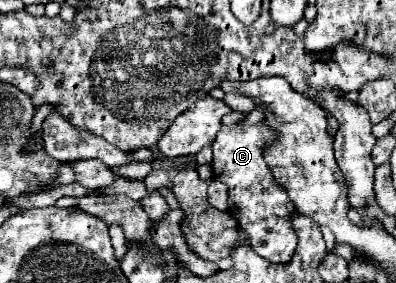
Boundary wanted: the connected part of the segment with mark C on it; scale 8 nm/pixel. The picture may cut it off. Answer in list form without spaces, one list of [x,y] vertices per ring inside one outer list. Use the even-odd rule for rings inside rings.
[[[230,124],[222,126],[212,144],[212,170],[214,178],[228,186],[228,212],[236,218],[238,226],[248,232],[252,250],[266,260],[280,264],[288,262],[298,246],[298,236],[292,226],[294,206],[272,176],[270,166],[264,162],[264,150],[276,140],[278,132],[268,124]]]

